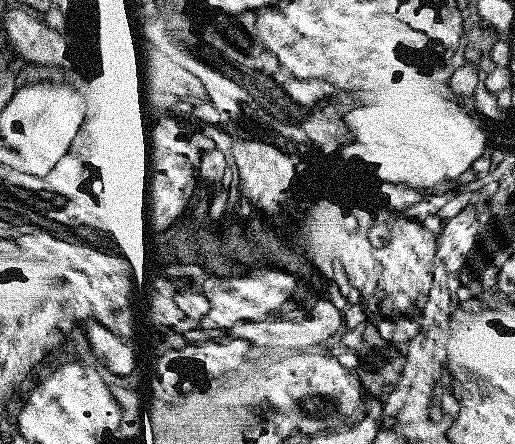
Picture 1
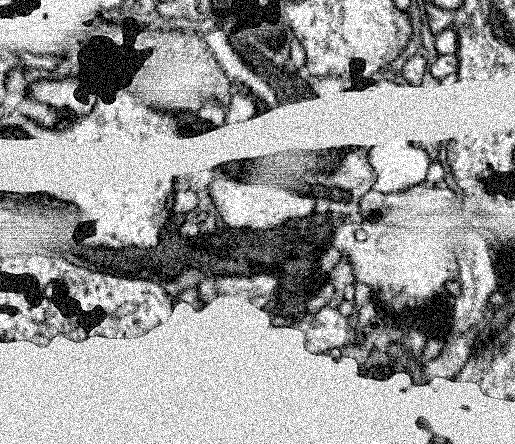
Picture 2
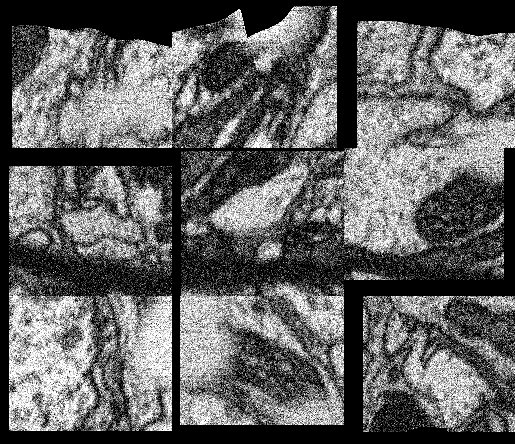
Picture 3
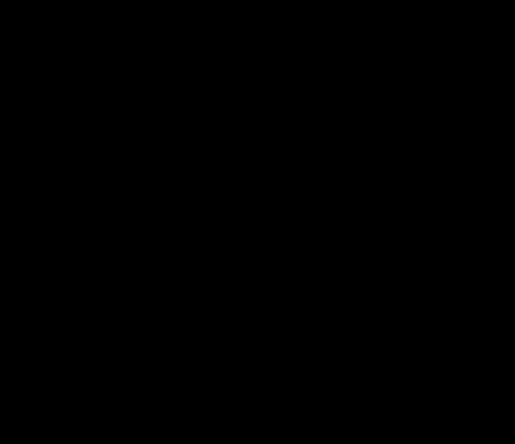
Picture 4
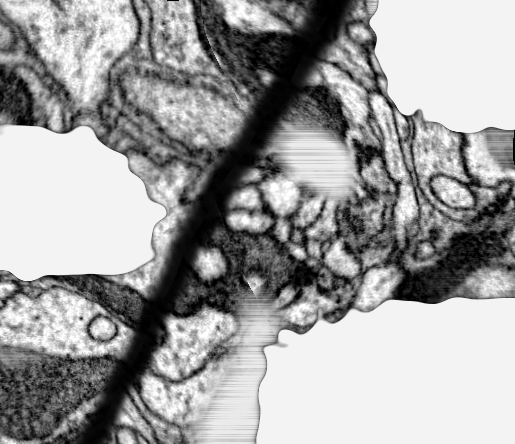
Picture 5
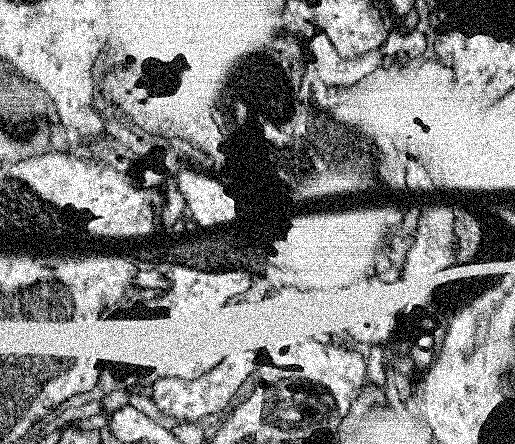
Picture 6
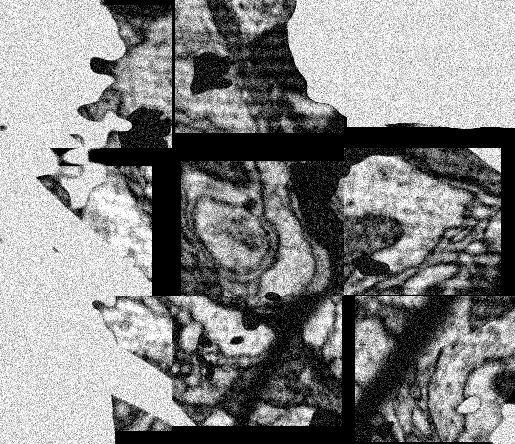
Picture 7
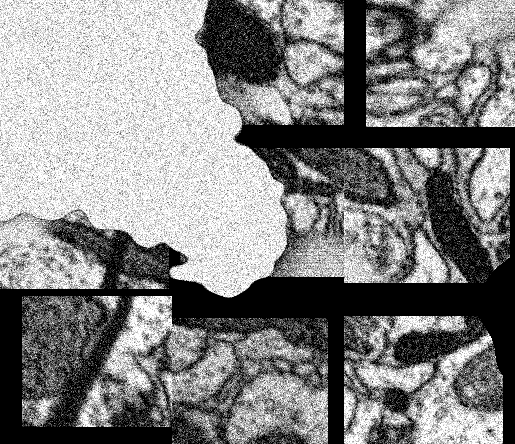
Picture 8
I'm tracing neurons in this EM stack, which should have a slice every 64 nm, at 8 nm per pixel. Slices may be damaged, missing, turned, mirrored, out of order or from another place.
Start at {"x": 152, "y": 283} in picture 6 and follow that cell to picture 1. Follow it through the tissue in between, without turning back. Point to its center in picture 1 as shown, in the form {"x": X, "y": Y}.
{"x": 192, "y": 305}

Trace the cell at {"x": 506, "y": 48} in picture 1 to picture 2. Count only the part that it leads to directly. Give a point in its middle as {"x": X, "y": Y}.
{"x": 447, "y": 43}

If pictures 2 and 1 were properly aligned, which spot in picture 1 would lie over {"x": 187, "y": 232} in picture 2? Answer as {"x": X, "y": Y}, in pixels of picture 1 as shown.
{"x": 204, "y": 220}

